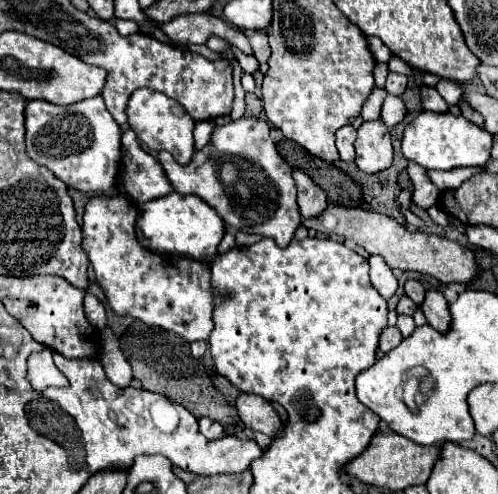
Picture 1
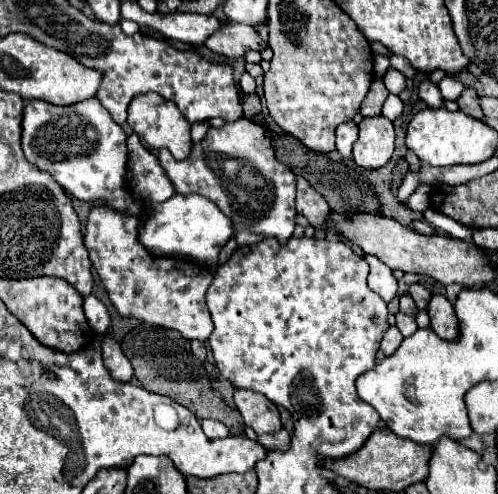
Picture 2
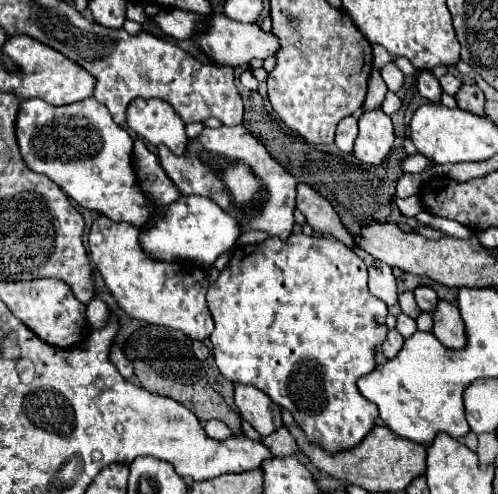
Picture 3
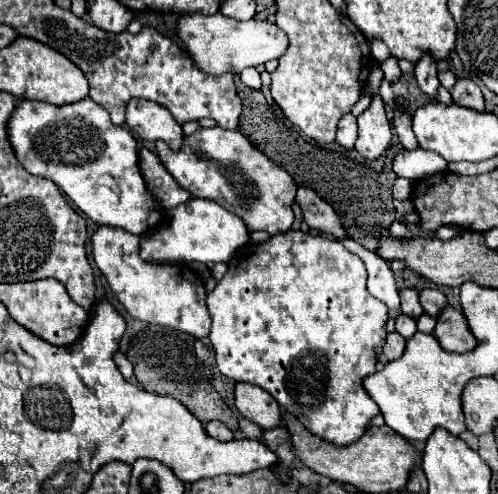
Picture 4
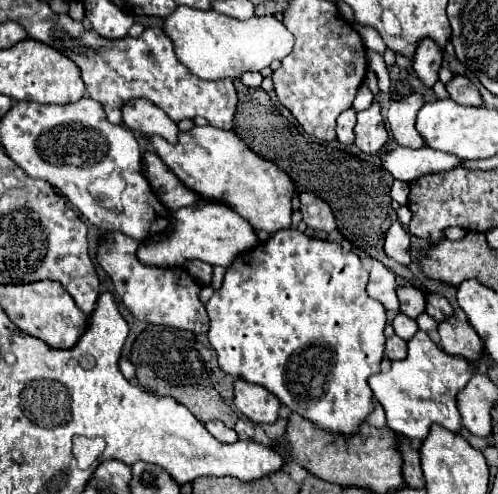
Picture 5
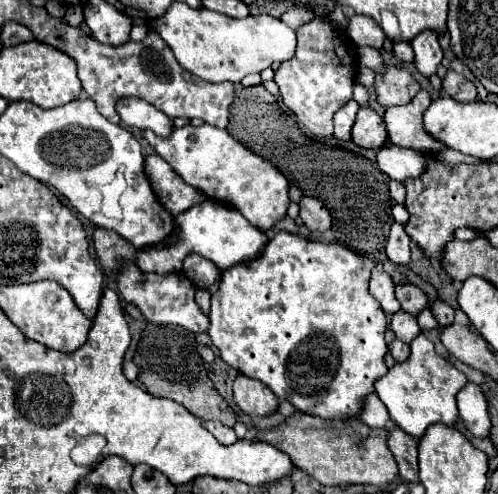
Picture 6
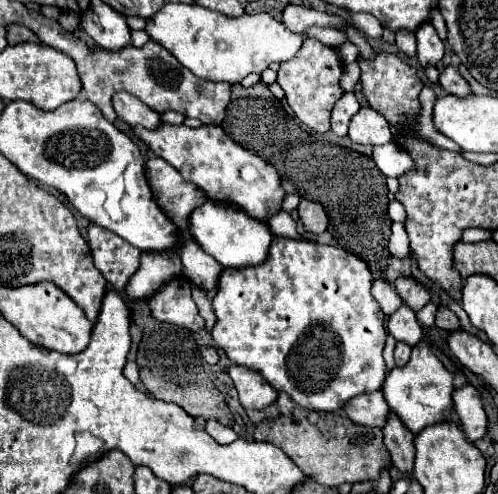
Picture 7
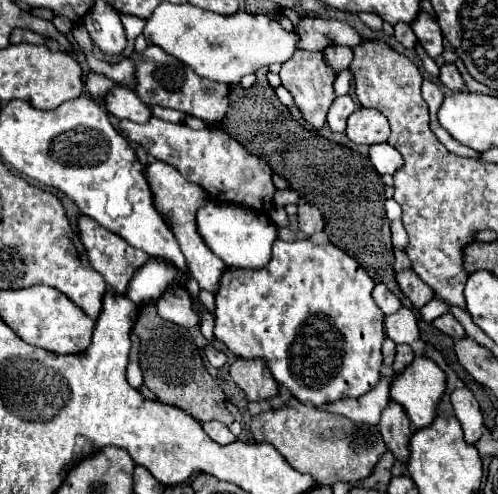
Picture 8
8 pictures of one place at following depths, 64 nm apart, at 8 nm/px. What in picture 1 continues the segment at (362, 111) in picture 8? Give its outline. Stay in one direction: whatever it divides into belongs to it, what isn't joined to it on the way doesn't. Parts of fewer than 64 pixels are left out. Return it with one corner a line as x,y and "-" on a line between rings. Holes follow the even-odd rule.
364,122
358,130
356,146
356,164
366,174
376,174
390,168
392,164
392,140
388,128
376,122

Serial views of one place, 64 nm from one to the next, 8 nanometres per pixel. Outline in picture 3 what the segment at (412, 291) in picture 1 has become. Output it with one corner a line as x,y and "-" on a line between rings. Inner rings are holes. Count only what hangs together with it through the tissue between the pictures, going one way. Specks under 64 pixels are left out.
418,286
414,290
414,296
416,296
416,304
420,306
422,312
432,312
436,308
436,302
438,302
438,296
432,288
428,286

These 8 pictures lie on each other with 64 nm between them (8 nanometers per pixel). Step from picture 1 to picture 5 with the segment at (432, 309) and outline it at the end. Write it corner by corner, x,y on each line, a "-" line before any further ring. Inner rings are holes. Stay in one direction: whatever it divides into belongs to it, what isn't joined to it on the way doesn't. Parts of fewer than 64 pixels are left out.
454,314
438,324
442,350
452,356
464,356
476,362
482,356
482,344
476,332
466,320
458,320

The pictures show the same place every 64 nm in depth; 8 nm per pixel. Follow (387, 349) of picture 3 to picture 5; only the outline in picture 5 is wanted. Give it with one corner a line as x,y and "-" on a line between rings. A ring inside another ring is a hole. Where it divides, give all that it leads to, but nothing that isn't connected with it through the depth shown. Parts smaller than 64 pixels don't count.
390,336
386,340
386,348
384,348
384,354
390,358
390,360
404,360
406,358
406,342
400,338
400,336

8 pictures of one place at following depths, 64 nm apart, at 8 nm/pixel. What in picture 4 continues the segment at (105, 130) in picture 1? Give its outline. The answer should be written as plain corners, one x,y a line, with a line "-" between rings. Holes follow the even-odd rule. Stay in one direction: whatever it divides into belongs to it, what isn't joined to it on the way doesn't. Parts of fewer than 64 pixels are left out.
84,98
66,106
22,100
12,112
12,118
8,122
8,132
16,158
22,162
22,166
34,176
52,180
94,222
120,226
138,236
164,222
166,218
164,208
156,204
156,200
152,200
152,194
144,188
144,180
138,170
136,138
128,128
112,124
108,112
92,98

